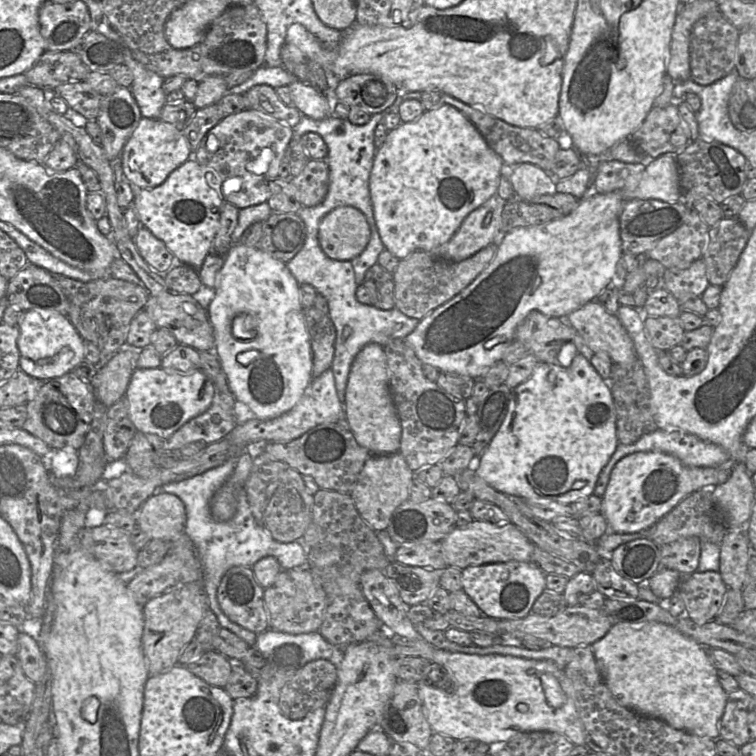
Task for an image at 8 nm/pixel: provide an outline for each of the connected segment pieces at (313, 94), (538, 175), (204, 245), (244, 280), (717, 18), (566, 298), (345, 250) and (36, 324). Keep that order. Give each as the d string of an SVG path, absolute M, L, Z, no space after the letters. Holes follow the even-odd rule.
M298 80L288 85L293 105L302 115L315 120L324 119L330 115L330 107L323 94L308 84Z
M520 163L510 167L507 177L513 186L515 196L524 201L556 193L556 184L547 172L530 163Z
M186 161L159 186L141 189L132 203L141 226L161 240L183 264L196 271L201 268L218 229L223 204L219 176L214 169Z
M238 243L225 255L214 297L207 308L208 319L214 331L214 352L219 358L229 388L236 400L244 403L260 419L275 418L291 410L313 379L311 341L300 302L299 286L286 263L255 247ZM239 315L251 316L250 319L255 320L256 335L252 339L234 337L233 320Z
M719 9L698 20L690 35L691 78L699 85L709 85L734 72L739 36L740 30Z
M663 154L650 162L646 167L640 179L638 186L632 191L614 191L610 193L593 193L587 195L579 201L577 207L568 215L552 219L551 221L531 226L520 226L506 233L501 244L497 247L496 253L483 271L462 291L453 298L434 309L427 316L419 320L416 328L407 335L404 340L414 351L423 365L436 367L440 372L449 372L472 378L480 378L496 362L501 361L504 350L514 339L514 333L517 326L531 313L539 312L546 316L562 317L582 307L586 303L595 300L598 295L605 290L615 275L616 265L623 257L621 240L619 235L619 215L625 202L631 199L657 199L668 203L676 203L683 200L683 194L680 187L679 168L676 161L677 154Z
M338 206L328 212L319 223L319 245L331 259L351 261L365 249L369 239L367 220L353 206Z
M32 309L24 313L17 340L19 369L26 374L49 380L71 372L85 358L85 341L68 318L57 312Z

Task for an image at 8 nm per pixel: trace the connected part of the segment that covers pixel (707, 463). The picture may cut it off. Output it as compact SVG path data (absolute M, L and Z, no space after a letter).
M657 429L650 433L644 433L639 440L633 444L625 445L618 442L618 446L610 457L607 464L603 467L599 474L596 486L594 488L594 495L603 497L606 487L608 485L611 472L616 463L624 456L636 452L663 452L676 457L681 463L690 467L719 467L728 466L731 464L731 457L729 453L722 447L711 442L702 440L697 436L688 434L682 431L664 431Z

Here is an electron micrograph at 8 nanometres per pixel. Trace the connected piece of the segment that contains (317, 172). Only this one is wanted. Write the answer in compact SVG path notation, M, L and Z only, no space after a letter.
M310 159L297 176L292 176L291 185L303 206L320 204L329 188L329 167L325 159Z

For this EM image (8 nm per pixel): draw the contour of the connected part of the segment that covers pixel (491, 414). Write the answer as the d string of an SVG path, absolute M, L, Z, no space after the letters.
M504 383L489 388L478 403L478 433L471 447L475 455L480 456L491 442L503 423L512 396L512 389Z

